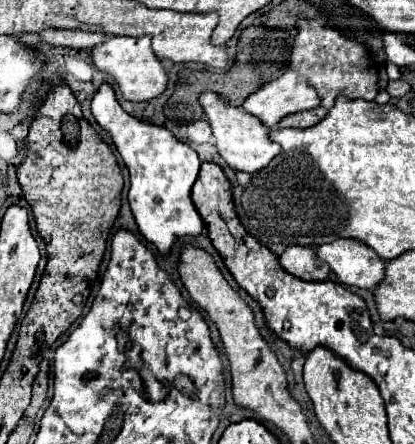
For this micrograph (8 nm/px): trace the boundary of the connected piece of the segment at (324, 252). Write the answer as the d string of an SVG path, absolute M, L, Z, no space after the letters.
M338 238L318 248L318 260L326 262L346 286L374 290L384 278L386 260L372 248L352 238Z

